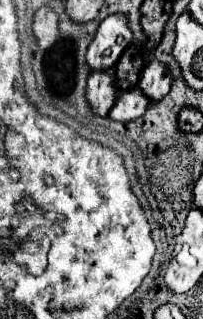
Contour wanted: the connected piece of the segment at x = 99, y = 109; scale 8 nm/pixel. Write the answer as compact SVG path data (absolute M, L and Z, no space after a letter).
M91 71L87 81L87 101L97 115L107 115L117 101L117 81L111 71Z

